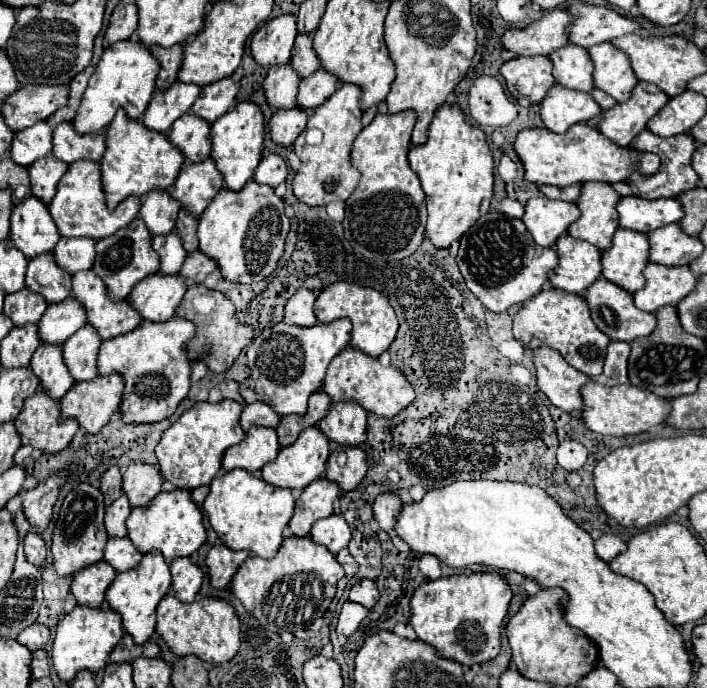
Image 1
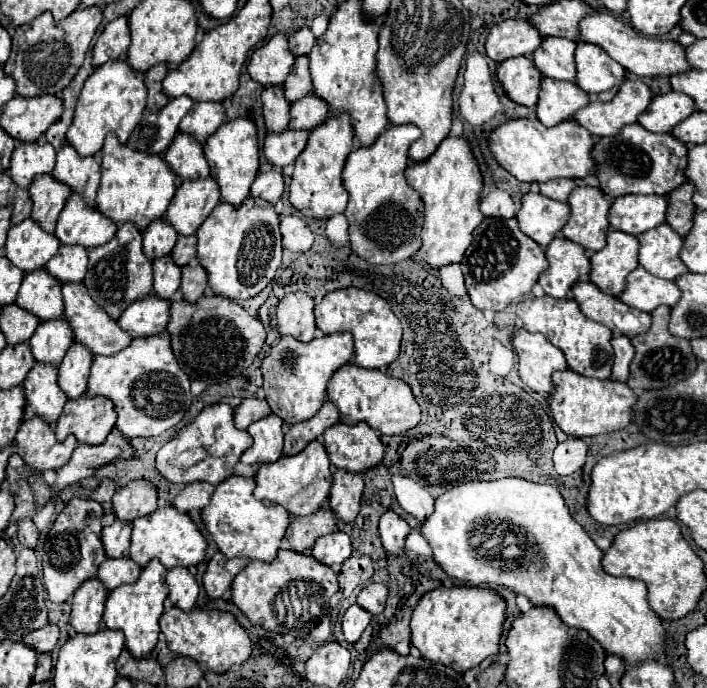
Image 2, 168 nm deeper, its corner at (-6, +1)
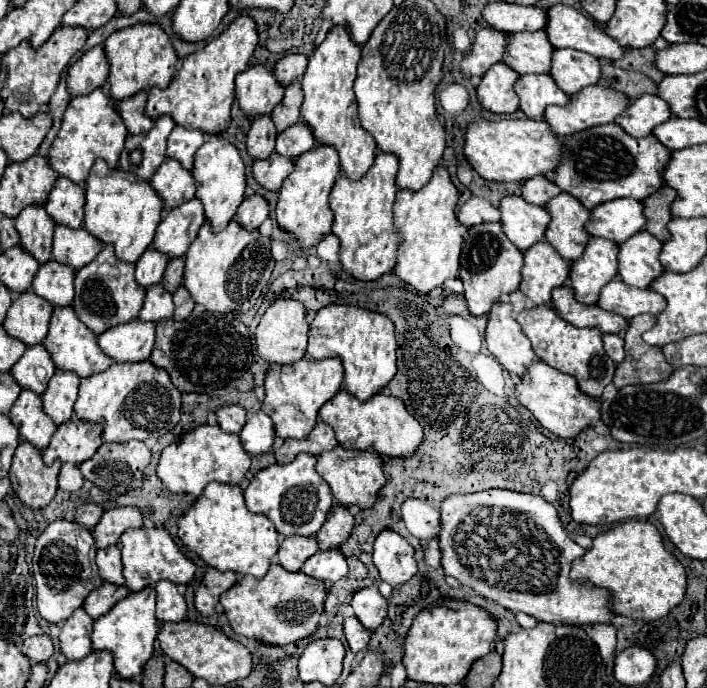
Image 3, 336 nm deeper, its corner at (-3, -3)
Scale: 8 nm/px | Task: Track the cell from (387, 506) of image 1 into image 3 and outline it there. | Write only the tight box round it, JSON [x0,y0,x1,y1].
[372,530,418,590]

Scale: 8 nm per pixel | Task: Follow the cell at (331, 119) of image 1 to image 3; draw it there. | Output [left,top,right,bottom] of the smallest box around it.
[276,146,340,248]

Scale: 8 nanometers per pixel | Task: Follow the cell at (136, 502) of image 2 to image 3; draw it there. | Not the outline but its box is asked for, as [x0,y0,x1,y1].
[92,506,142,548]

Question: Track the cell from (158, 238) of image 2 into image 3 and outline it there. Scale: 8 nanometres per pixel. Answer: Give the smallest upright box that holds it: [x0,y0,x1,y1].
[136,248,168,288]

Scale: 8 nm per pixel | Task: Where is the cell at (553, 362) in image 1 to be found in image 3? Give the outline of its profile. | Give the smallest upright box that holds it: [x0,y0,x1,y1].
[486,298,536,376]

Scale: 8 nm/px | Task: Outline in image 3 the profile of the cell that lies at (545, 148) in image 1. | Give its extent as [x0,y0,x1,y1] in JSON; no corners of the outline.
[464,120,560,182]

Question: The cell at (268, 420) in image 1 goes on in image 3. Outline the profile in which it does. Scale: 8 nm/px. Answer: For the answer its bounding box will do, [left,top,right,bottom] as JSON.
[216,406,246,434]

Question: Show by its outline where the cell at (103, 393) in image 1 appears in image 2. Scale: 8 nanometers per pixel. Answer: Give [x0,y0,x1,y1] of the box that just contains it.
[55,396,115,444]

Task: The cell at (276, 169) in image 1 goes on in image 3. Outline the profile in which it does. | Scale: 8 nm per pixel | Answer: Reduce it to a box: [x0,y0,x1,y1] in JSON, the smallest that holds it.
[236,194,268,230]

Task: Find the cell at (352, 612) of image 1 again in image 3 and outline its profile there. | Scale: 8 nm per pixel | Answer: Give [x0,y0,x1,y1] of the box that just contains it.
[344,616,372,654]

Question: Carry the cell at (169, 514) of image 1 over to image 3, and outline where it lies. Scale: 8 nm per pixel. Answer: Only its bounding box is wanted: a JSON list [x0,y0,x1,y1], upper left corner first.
[120,528,196,592]

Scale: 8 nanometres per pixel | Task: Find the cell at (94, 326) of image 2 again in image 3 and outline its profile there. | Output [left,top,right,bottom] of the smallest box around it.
[42,308,112,378]

